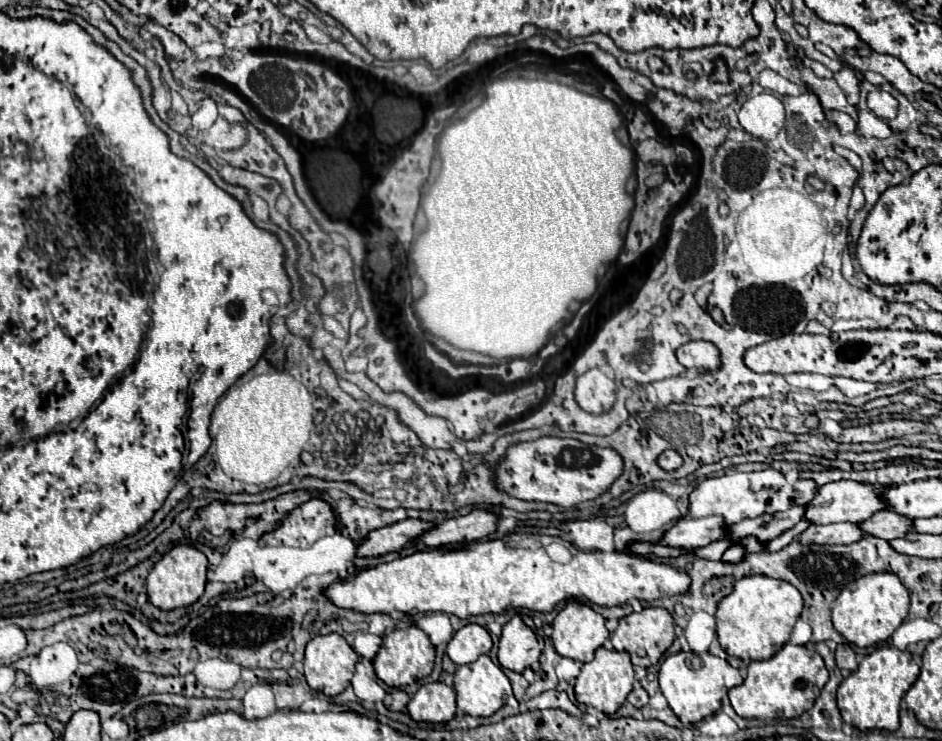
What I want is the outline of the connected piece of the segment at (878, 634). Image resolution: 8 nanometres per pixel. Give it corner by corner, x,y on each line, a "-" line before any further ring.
865,575
849,583
835,599
833,627
857,647
873,647
887,641
895,629
905,621
909,611
909,591
897,579
897,575

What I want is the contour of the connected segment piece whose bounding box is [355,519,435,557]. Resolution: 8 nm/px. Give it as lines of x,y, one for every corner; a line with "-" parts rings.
405,519
401,523
393,523
389,527
381,527
371,531
361,545
357,545
357,557
381,557
385,553
393,553
403,549
411,539
435,527
435,523
425,523
421,519

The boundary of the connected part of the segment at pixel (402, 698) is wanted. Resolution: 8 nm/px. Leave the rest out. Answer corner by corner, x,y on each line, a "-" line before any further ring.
389,689
387,697
385,697
385,707
389,711
403,711
409,703
409,695
401,689

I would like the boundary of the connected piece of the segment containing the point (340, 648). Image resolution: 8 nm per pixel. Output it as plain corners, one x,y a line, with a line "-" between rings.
319,635
305,649
305,679
313,691
335,697
351,683
357,659
341,635

